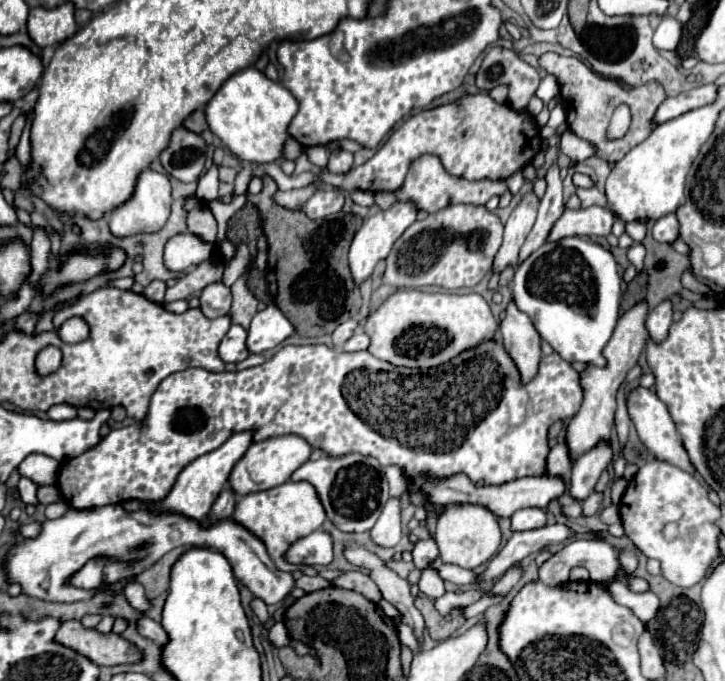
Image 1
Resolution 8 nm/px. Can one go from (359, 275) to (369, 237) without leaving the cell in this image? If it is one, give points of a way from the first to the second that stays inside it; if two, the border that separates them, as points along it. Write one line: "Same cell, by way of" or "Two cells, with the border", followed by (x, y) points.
Same cell, by way of (358, 270)

